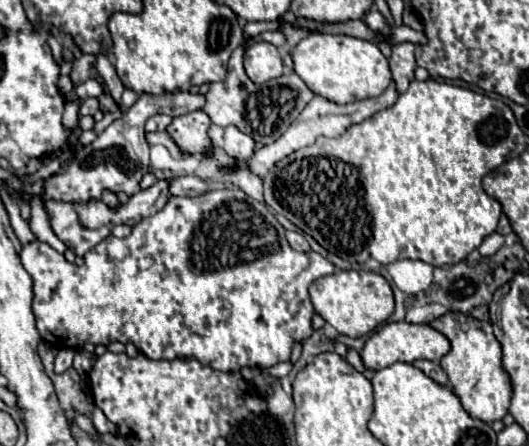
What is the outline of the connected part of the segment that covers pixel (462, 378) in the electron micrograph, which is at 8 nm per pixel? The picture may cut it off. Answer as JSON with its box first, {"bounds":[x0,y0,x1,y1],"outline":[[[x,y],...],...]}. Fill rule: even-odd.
{"bounds":[431,313,513,423],"outline":[[[447,313],[447,315],[431,321],[431,325],[451,341],[451,351],[441,359],[441,365],[447,371],[453,391],[459,395],[467,413],[471,413],[471,417],[487,421],[487,423],[503,419],[509,411],[513,389],[511,389],[511,379],[503,369],[501,345],[493,335],[491,323],[477,321],[463,313],[459,313],[459,315]]]}

